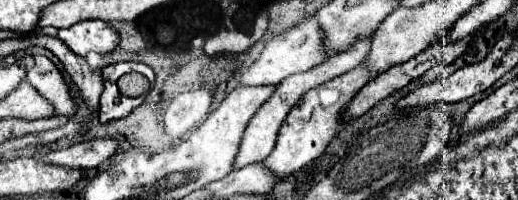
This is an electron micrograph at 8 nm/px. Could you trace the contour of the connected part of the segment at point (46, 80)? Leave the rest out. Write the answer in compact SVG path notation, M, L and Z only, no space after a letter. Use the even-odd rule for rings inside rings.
M36 55L34 67L26 73L26 81L54 107L54 117L70 117L74 113L74 103L70 99L68 87L64 83L62 73L56 69L56 65L44 57Z

